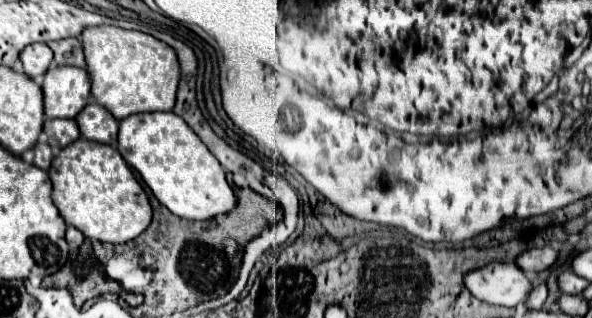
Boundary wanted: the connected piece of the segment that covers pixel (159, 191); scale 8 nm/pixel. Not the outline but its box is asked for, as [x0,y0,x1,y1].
[117,112,235,220]

